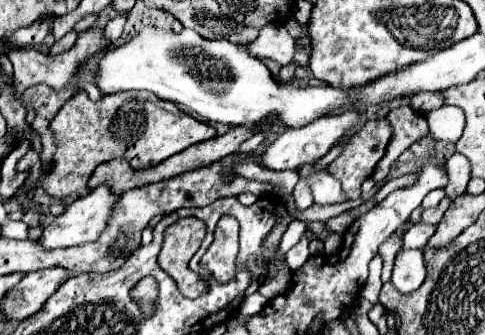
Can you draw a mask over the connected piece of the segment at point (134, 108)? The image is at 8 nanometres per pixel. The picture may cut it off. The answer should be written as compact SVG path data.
M79 90L69 102L61 106L51 122L51 128L59 144L51 170L43 170L43 164L33 148L23 160L19 160L16 169L18 172L31 172L31 178L27 178L25 186L43 186L59 200L69 196L85 196L89 176L103 162L113 158L127 158L133 170L143 170L197 142L211 140L217 134L213 126L187 116L173 102L165 102L151 92L121 92L93 102L85 90Z

